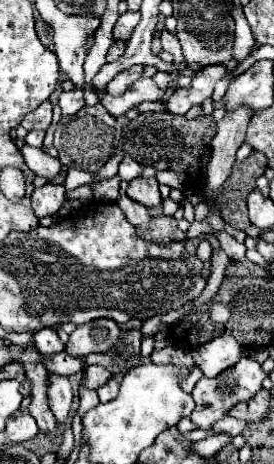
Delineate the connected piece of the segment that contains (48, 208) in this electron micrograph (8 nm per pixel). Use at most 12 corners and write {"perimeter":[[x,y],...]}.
{"perimeter":[[62,185],[32,191],[38,217],[56,215],[66,201]]}

